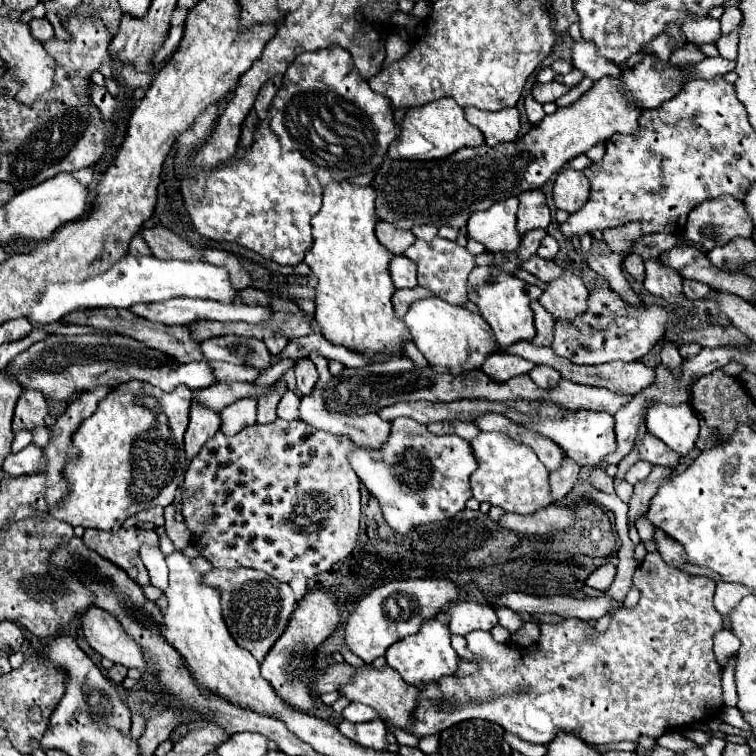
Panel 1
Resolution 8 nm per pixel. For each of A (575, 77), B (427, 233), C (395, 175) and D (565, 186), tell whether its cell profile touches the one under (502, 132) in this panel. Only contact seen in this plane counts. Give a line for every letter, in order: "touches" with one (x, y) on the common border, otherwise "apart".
A: apart
B: apart
C: touches (501, 142)
D: apart

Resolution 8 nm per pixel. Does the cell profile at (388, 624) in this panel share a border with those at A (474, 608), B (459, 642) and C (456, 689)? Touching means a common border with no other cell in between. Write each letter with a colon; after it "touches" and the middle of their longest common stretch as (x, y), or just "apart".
A: touches (450, 602)
B: apart
C: apart

